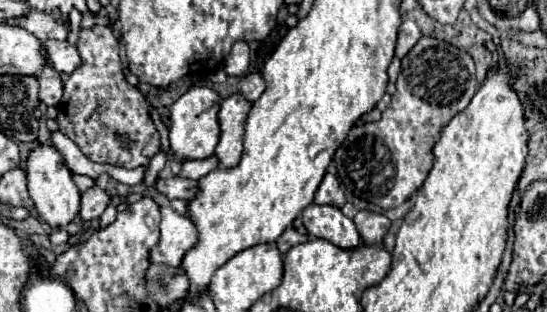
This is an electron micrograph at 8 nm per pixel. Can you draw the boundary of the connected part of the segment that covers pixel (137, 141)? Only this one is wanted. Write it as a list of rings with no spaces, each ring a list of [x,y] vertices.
[[[108,26],[80,30],[76,48],[82,64],[64,84],[64,96],[56,118],[60,132],[76,142],[92,162],[122,168],[140,166],[140,152],[160,148],[160,136],[150,118],[146,98],[136,86],[130,86],[122,74],[116,36]]]

